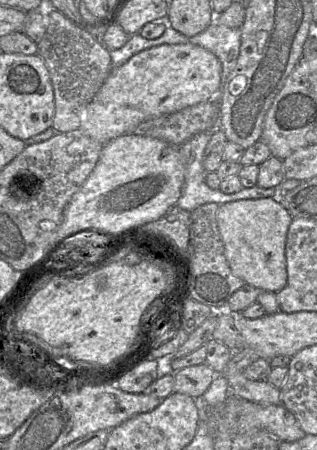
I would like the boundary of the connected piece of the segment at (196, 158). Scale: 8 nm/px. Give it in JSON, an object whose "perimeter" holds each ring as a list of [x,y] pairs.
{"perimeter":[[[208,129],[203,132],[200,132],[189,140],[184,142],[183,144],[178,146],[178,152],[181,157],[181,162],[184,167],[184,184],[182,187],[181,195],[176,202],[176,205],[180,208],[192,212],[199,206],[206,204],[206,203],[217,203],[217,204],[224,204],[227,202],[242,200],[242,199],[259,199],[259,198],[268,198],[273,197],[275,191],[280,190],[292,190],[293,188],[297,187],[300,184],[300,181],[297,179],[284,179],[282,183],[278,186],[273,188],[260,188],[258,186],[253,186],[251,188],[243,187],[240,191],[232,194],[225,194],[221,192],[219,189],[211,189],[205,182],[206,171],[203,167],[203,156],[205,152],[205,148],[211,139],[215,129]]]}

